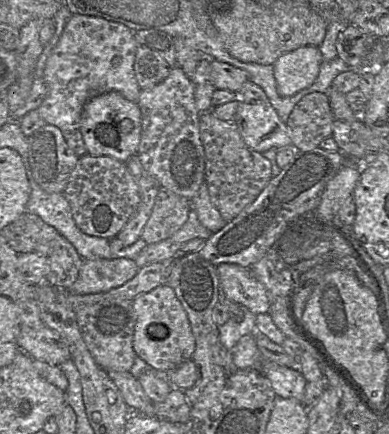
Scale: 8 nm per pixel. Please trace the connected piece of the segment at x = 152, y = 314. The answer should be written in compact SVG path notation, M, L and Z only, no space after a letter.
M167 284L141 293L133 299L136 324L133 349L138 358L155 370L170 371L191 359L196 342L185 309Z

